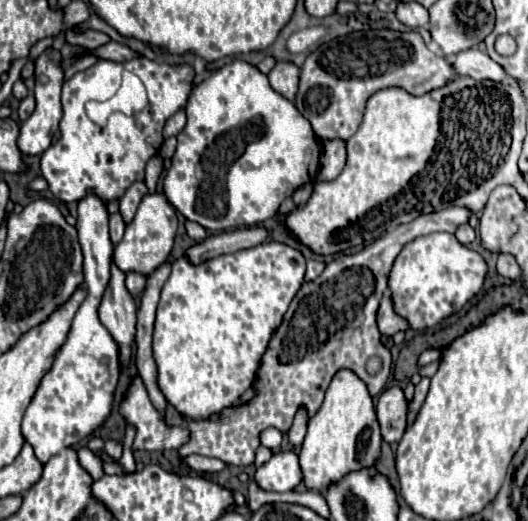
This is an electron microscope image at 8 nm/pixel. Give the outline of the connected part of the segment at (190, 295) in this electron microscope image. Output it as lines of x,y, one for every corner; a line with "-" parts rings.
262,242
254,248
224,254
198,266
190,264
186,258
178,258
172,264
172,274
162,288
156,312
152,350
158,368
158,388
180,416
186,420
206,420
232,406
252,386
258,360
262,360
262,352
266,352
274,328
282,324
290,300
302,286
304,270
304,256
278,242

